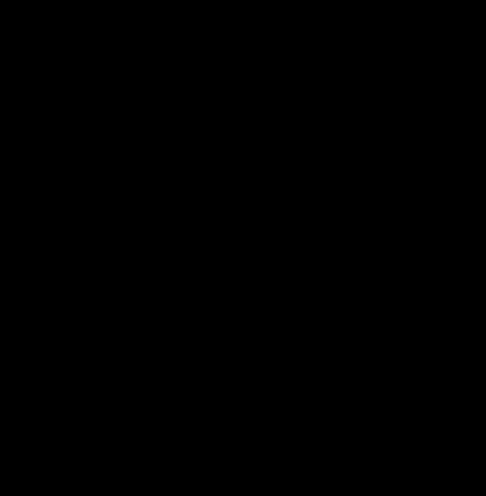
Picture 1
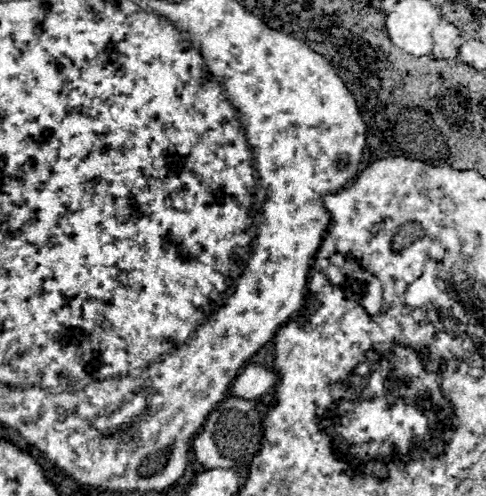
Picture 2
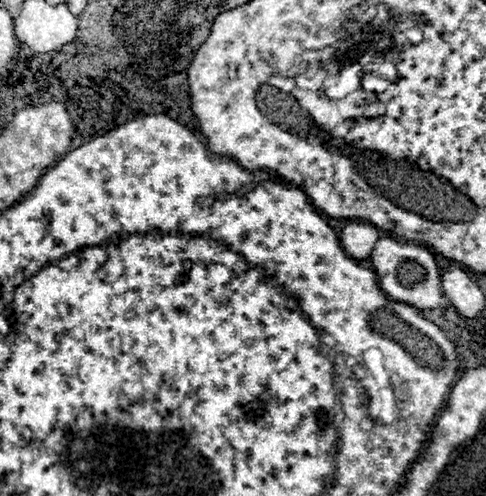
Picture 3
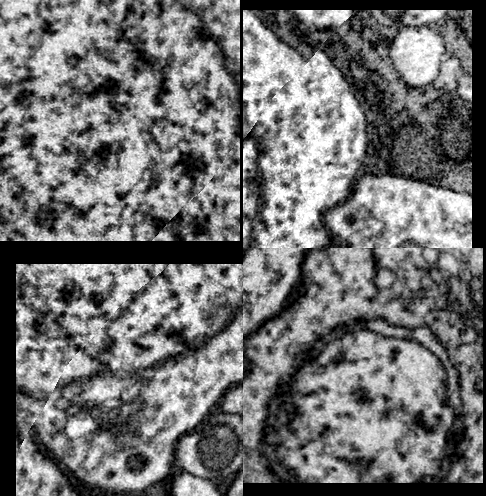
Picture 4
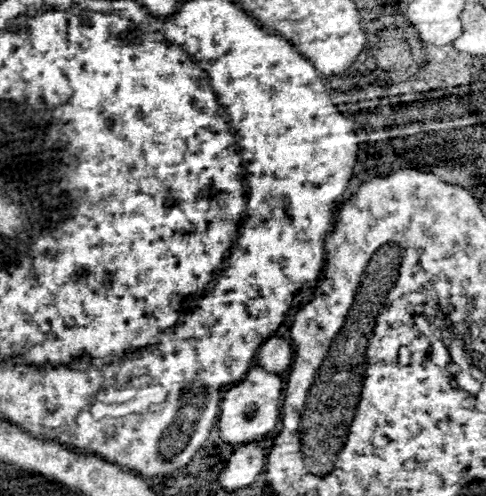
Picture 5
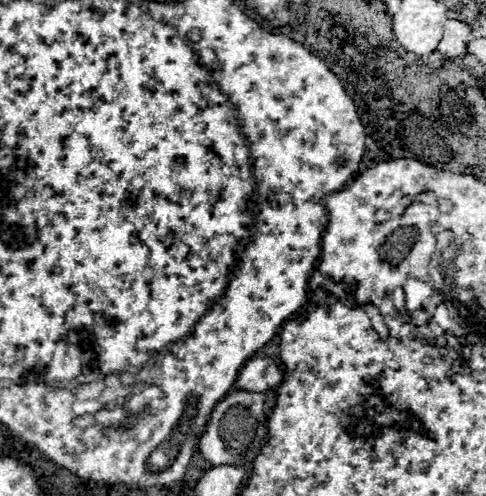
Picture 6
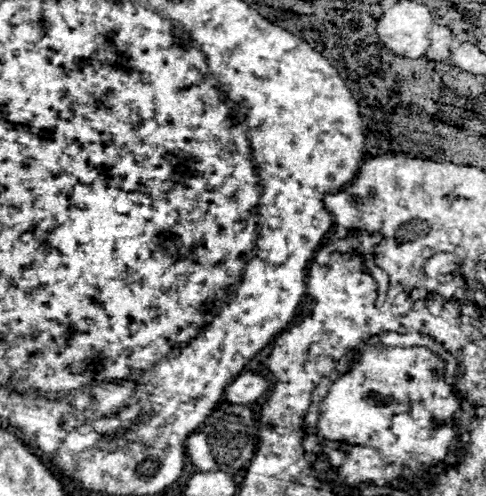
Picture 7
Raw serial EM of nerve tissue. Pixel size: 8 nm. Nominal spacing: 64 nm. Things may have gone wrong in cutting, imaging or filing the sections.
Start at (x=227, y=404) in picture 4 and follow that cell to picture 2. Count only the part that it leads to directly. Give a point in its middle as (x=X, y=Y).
(x=255, y=380)

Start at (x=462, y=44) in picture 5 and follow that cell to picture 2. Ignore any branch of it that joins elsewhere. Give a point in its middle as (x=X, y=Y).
(x=444, y=38)

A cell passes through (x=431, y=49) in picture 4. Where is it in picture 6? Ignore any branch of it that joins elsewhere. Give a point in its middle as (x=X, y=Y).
(x=417, y=26)

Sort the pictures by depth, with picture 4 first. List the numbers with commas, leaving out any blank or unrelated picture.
4, 7, 2, 6, 3, 5

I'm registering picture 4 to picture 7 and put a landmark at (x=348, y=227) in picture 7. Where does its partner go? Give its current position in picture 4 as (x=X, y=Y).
(x=341, y=243)

